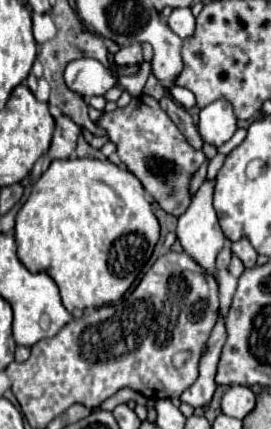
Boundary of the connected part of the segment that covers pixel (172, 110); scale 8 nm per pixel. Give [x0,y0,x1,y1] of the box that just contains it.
[159,96,203,148]

